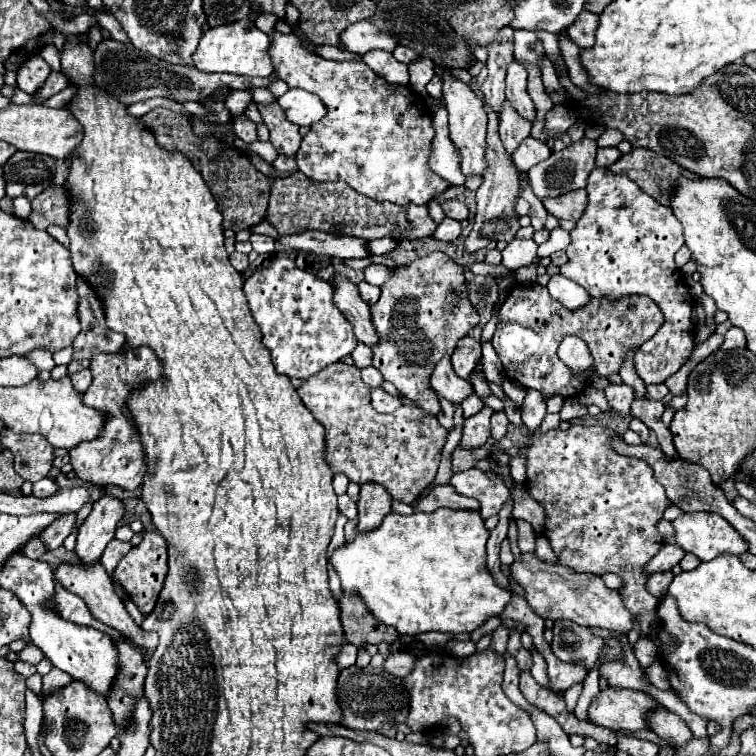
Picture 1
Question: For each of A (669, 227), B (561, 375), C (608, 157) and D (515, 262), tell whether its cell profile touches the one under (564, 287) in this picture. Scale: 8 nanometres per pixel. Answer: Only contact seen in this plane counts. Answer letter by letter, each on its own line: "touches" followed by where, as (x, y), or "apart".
A: touches (577, 284)
B: touches (562, 304)
C: apart
D: apart

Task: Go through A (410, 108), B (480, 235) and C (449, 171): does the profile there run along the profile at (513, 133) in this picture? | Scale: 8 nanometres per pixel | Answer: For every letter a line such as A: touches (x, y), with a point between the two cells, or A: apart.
A: apart
B: touches (499, 139)
C: apart

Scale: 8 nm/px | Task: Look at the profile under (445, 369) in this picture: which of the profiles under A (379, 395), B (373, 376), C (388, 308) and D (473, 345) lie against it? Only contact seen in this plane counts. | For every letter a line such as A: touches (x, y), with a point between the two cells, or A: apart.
A: apart
B: apart
C: touches (432, 371)
D: touches (454, 369)

